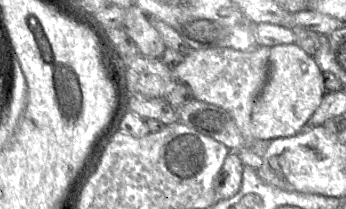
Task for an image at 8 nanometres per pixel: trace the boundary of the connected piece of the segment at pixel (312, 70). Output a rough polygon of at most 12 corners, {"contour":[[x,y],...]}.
{"contour":[[296,43],[270,48],[254,139],[297,135],[325,89]]}

